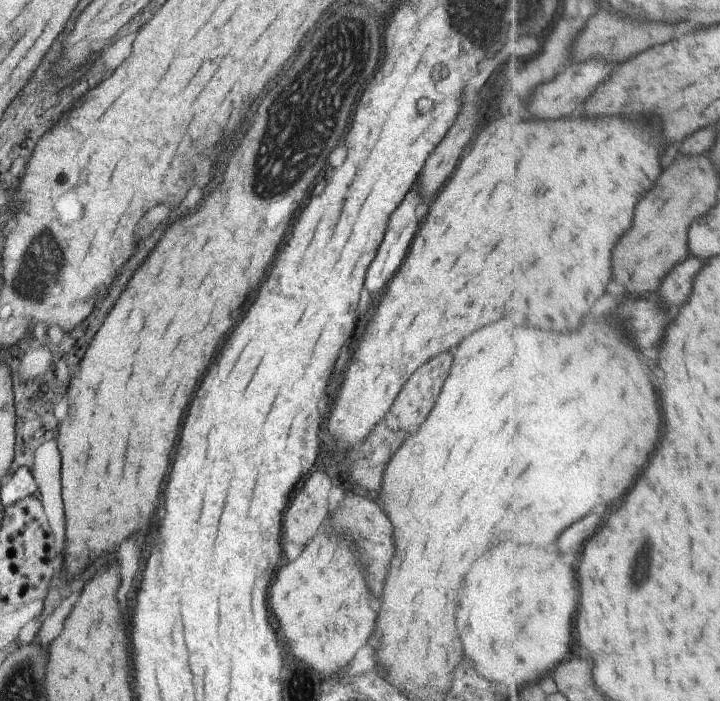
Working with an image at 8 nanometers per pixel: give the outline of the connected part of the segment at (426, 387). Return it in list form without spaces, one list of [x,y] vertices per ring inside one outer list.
[[[441,354],[429,360],[425,366],[421,366],[405,382],[405,388],[393,402],[393,412],[390,408],[384,416],[388,430],[405,430],[413,434],[415,428],[421,426],[429,410],[433,408],[439,388],[443,386],[443,380],[447,376],[447,366],[449,366],[449,354]]]

